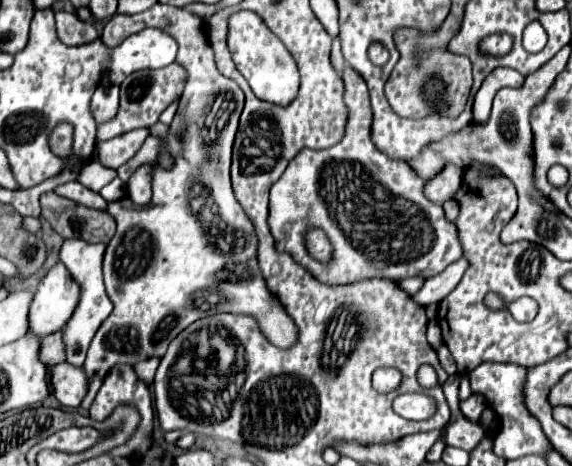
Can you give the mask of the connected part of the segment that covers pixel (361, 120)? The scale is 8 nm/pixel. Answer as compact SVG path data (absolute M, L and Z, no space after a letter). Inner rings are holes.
M345 69L345 105L349 109L345 137L341 143L329 149L301 149L291 161L285 173L273 183L269 195L269 229L275 239L275 249L279 253L289 253L299 265L303 265L319 283L325 285L351 285L365 279L389 279L401 281L407 277L433 277L441 273L449 263L461 259L461 243L457 235L455 223L449 223L443 215L443 207L431 203L423 195L425 179L415 177L411 167L405 161L393 161L383 155L371 141L371 103L369 91L363 77L353 71ZM309 225L321 227L327 237L333 241L335 261L333 265L321 265L319 261L311 259L305 243L303 233Z

